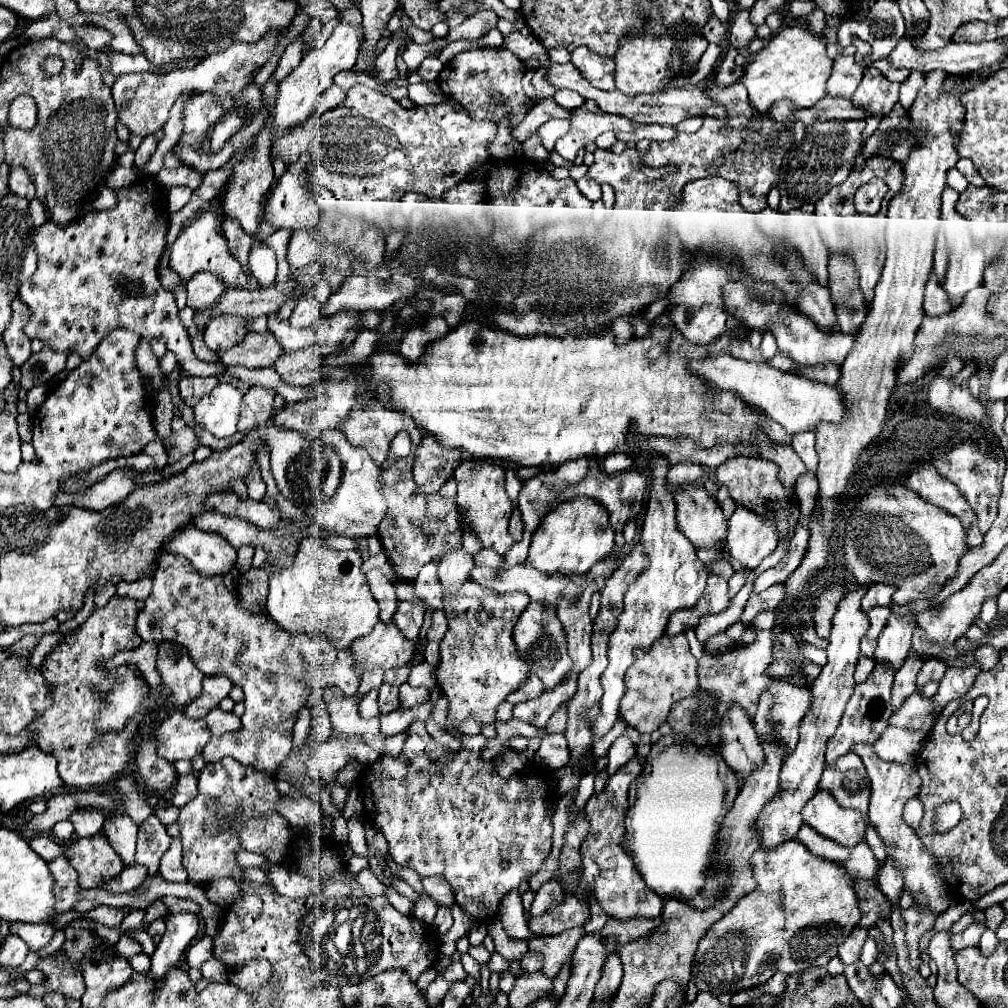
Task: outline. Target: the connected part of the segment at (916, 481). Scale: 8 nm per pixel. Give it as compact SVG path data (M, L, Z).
M923 465L919 471L915 471L907 479L907 487L913 489L915 493L919 493L925 501L939 505L943 511L959 517L963 527L969 531L967 543L971 547L983 545L983 533L977 527L977 519L975 519L973 509L961 497L959 487L953 485L951 481L947 481L945 477L941 477L933 465Z

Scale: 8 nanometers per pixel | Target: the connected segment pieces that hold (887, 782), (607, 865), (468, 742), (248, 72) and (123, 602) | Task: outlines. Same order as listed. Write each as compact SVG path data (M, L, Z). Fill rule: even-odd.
M853 745L853 751L863 759L869 779L871 779L871 797L869 797L869 823L877 829L879 837L883 839L885 847L893 847L891 857L895 859L903 883L905 883L905 891L913 897L913 901L919 907L927 907L931 909L935 915L947 911L947 907L951 905L950 887L945 885L937 874L937 866L933 863L933 857L929 855L927 849L923 849L921 839L915 835L915 829L911 829L909 825L903 823L901 819L901 811L903 805L907 803L907 799L915 797L915 793L919 791L919 775L917 769L913 765L891 765L885 761L879 761L879 757L875 757L871 745Z
M633 757L625 767L621 767L615 775L609 777L607 787L605 787L601 793L595 793L595 795L587 801L587 805L585 805L585 817L587 817L589 823L591 823L591 831L581 845L581 855L583 855L581 875L579 875L579 877L569 875L569 877L563 881L559 881L557 876L555 877L561 886L567 887L567 889L573 889L573 887L575 887L579 895L587 894L590 896L590 892L595 891L597 901L599 901L599 905L603 907L603 911L605 911L607 915L611 915L611 917L617 917L617 919L629 919L629 917L655 919L655 917L661 915L663 901L665 901L663 897L649 897L651 891L647 889L647 885L643 885L643 879L639 877L639 871L635 869L635 863L631 861L631 857L629 857L629 855L625 853L625 849L621 847L621 841L623 841L623 835L625 835L623 819L625 819L627 809L629 809L629 801L627 801L627 799L629 799L629 787L631 787L631 783L641 775L641 771L643 771L643 767L641 767L639 759Z
M415 721L411 723L409 727L409 737L405 741L405 747L403 747L403 753L399 759L389 759L389 757L383 757L379 759L377 763L373 763L364 771L364 775L361 777L363 780L363 798L365 798L365 811L367 813L373 813L375 815L375 825L383 831L383 835L387 837L389 845L391 845L391 857L397 865L409 865L411 869L415 869L421 877L427 877L427 875L441 875L449 881L449 885L453 887L453 893L455 893L455 899L457 899L457 905L469 913L473 919L493 919L495 913L497 913L497 907L501 903L501 899L511 891L511 889L517 889L519 883L523 879L529 879L533 873L537 873L537 869L543 865L543 861L547 859L549 855L549 843L551 843L551 833L553 833L553 823L551 823L551 817L547 815L545 811L545 797L551 793L553 789L553 781L551 781L551 771L547 769L535 769L535 773L531 769L527 769L527 773L515 773L513 777L509 779L503 779L499 777L493 769L491 769L491 761L481 761L479 759L479 753L481 753L481 747L485 745L485 737L483 735L463 735L461 737L461 743L463 743L463 749L457 753L457 755L451 755L449 751L445 751L425 729L425 725L421 721Z
M267 33L259 43L253 43L253 45L233 43L225 51L205 57L199 65L195 65L191 69L175 69L171 73L165 73L165 75L129 73L129 75L117 77L111 91L113 91L113 99L117 105L119 121L123 125L127 125L127 129L133 135L145 137L145 135L151 135L151 133L163 129L173 103L187 89L193 89L199 93L211 91L219 99L223 99L227 95L237 95L241 89L245 89L253 81L253 77L257 73L255 67L263 67L267 63L267 59L269 59L269 55L271 55L271 51L277 45L277 39L281 35L283 33Z
M111 599L105 607L97 609L79 629L65 635L65 641L41 665L41 673L53 689L53 705L37 717L29 729L37 731L37 741L47 753L55 753L59 761L59 775L71 787L95 787L113 781L131 759L133 735L139 717L121 733L101 735L95 729L95 717L101 707L103 691L109 681L103 679L103 663L123 649L135 649L143 639L135 631L137 607L133 599Z

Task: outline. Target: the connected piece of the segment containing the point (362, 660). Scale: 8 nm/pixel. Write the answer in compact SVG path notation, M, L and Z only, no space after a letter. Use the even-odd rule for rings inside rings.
M379 621L371 633L353 641L349 651L353 653L355 665L363 675L373 667L381 667L387 671L393 667L407 665L415 655L415 645L407 641L393 623L383 625Z

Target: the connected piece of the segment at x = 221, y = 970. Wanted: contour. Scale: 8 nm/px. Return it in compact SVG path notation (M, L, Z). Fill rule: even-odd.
M211 957L207 963L203 963L201 975L203 975L203 979L207 979L209 983L227 981L227 969L225 969L225 965L219 965L219 961L213 959L213 957Z

